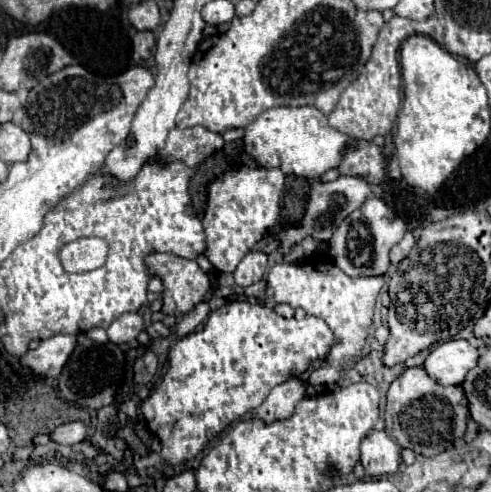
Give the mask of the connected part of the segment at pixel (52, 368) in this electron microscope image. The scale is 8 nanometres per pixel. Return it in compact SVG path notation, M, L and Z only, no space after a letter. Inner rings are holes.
M54 335L40 341L40 347L28 351L20 361L44 377L60 377L60 371L64 369L74 347L76 335Z

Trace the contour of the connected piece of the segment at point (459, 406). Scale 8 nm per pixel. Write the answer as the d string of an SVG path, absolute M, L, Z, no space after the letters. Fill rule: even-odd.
M422 367L406 369L392 381L386 401L386 431L400 445L416 451L418 455L438 455L462 439L468 421L468 401L460 385L444 387L428 377Z

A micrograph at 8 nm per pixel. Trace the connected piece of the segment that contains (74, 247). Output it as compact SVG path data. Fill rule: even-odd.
M98 237L76 239L62 247L62 267L68 273L84 273L98 269L106 263L108 257L108 243Z

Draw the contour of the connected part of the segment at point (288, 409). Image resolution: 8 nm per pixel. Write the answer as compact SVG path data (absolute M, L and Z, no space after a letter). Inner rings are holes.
M296 375L290 377L288 381L276 385L270 395L264 399L264 403L256 409L256 415L264 421L264 423L272 423L278 419L286 419L292 415L294 405L306 395L306 385L302 383L302 379L298 379Z

